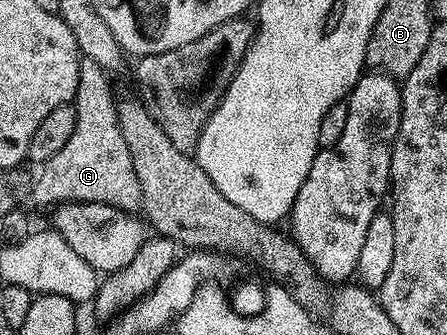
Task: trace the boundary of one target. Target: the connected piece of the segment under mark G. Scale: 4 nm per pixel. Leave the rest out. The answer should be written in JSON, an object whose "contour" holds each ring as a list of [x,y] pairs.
{"contour":[[[83,57],[80,64],[80,80],[76,88],[76,96],[72,105],[76,108],[76,129],[72,136],[52,160],[41,163],[42,170],[32,182],[32,202],[38,206],[53,208],[61,206],[63,202],[103,202],[109,206],[115,206],[121,210],[131,212],[141,211],[140,183],[136,178],[136,171],[132,166],[132,157],[129,155],[128,146],[124,142],[123,133],[120,130],[120,122],[117,119],[117,101],[114,90],[110,87],[111,75],[96,60]]]}

